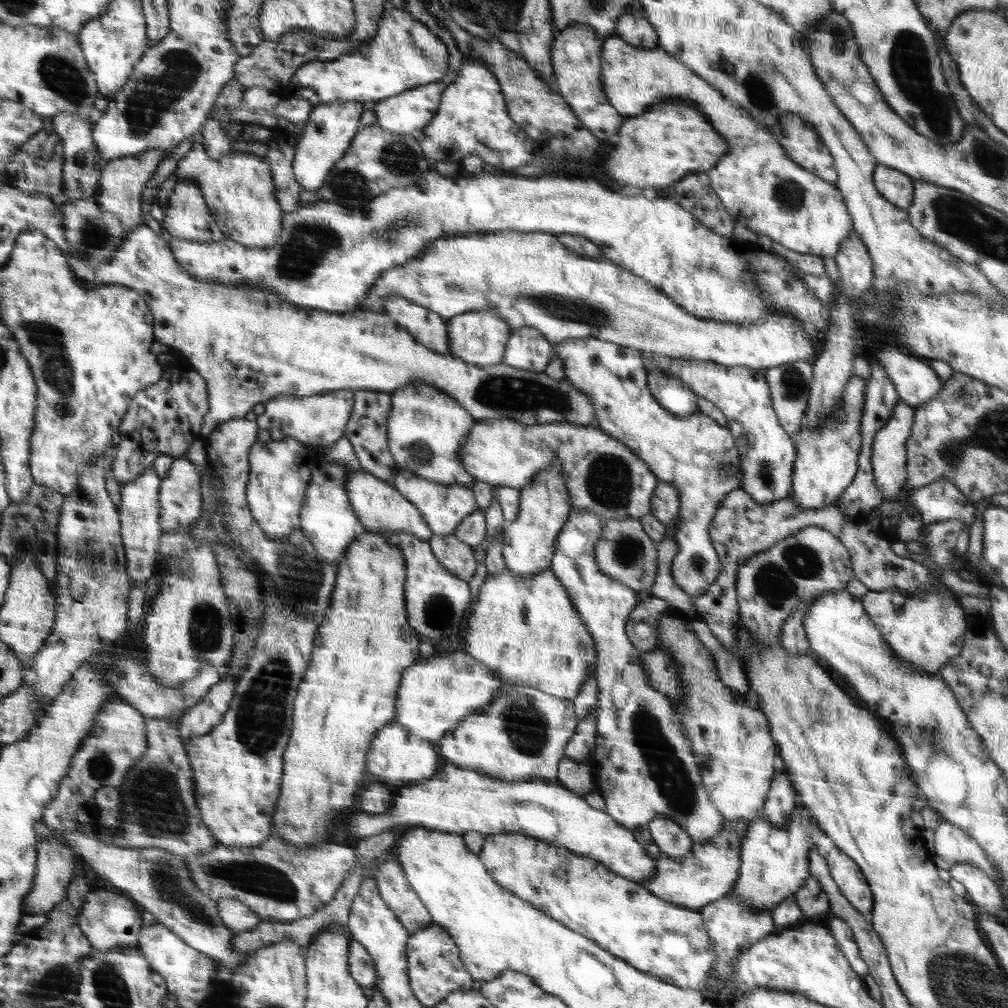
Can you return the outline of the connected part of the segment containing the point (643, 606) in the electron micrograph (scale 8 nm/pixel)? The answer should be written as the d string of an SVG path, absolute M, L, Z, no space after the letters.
M652 594L632 608L625 629L634 647L644 652L655 648L658 642L658 618L663 611L671 611L670 606Z

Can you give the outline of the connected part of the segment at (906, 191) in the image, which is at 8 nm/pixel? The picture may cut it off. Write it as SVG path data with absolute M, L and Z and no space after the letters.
M880 163L875 168L874 179L876 188L892 204L907 209L914 202L914 178L907 173Z

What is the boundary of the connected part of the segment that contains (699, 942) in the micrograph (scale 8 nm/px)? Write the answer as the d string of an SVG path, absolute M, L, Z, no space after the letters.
M500 833L484 837L479 856L487 871L500 885L520 899L554 917L573 932L582 933L584 937L627 961L642 973L658 977L667 984L678 985L682 989L695 989L704 995L711 988L709 981L716 963L715 946L712 945L706 922L699 910L671 904L671 901L665 901L663 897L648 891L640 882L612 872L599 860L572 852L545 839L529 837L523 833Z

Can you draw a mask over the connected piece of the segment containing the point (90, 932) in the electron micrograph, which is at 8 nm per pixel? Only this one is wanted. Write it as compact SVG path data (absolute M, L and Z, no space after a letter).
M94 890L88 895L82 916L79 917L79 928L91 941L96 950L111 952L112 950L127 950L141 948L141 937L145 928L144 914L146 909L136 902L132 896L123 890Z

